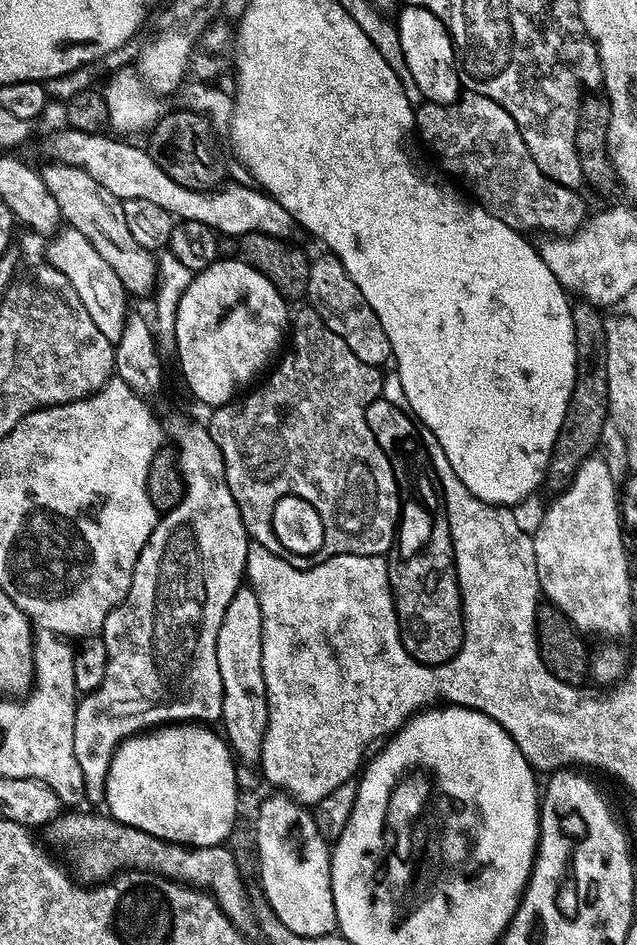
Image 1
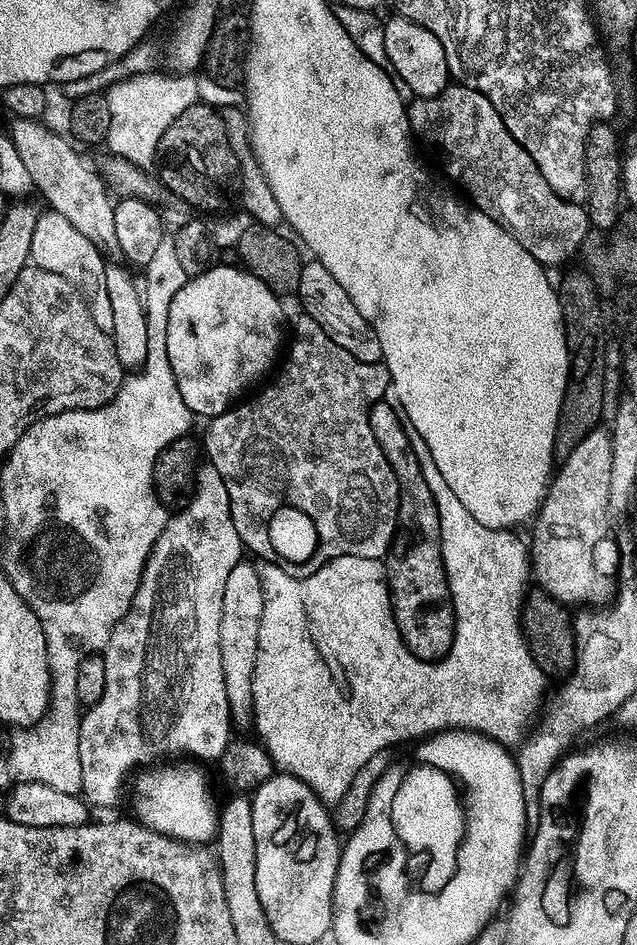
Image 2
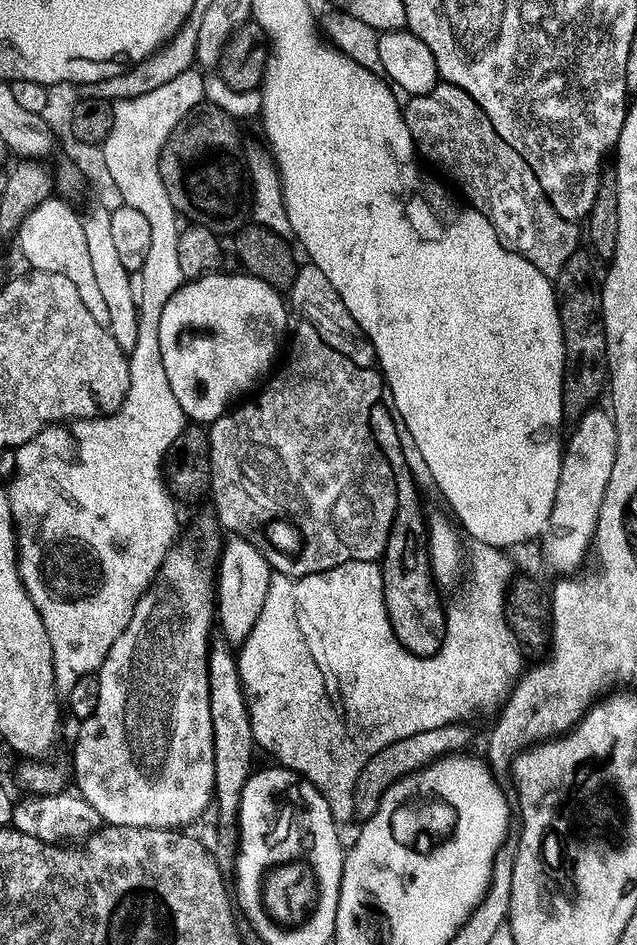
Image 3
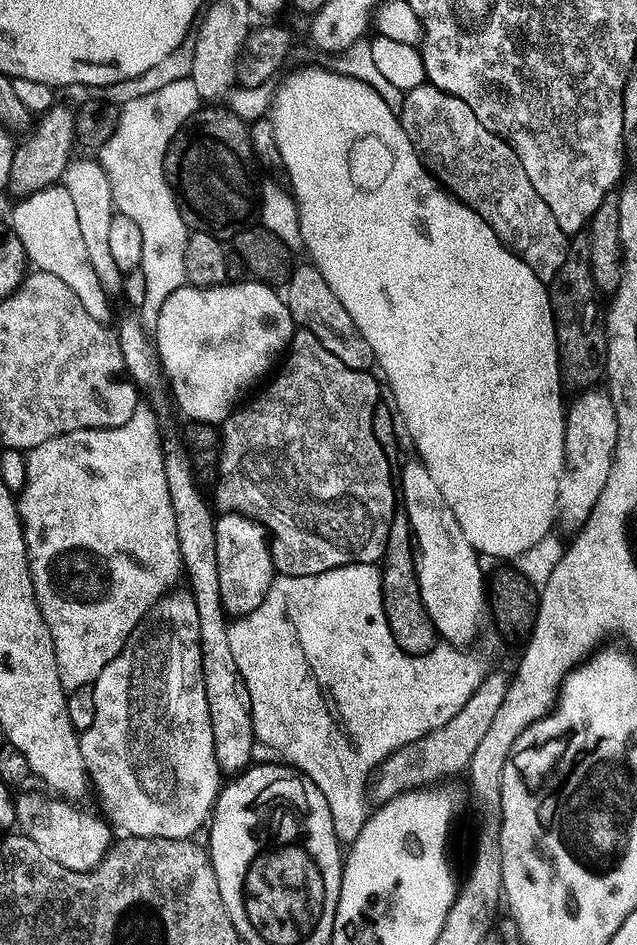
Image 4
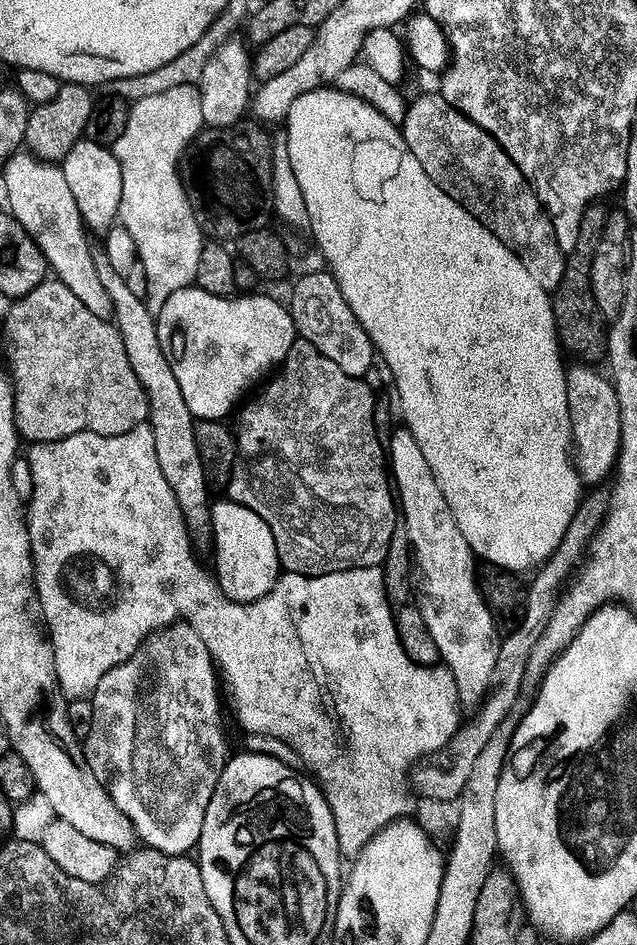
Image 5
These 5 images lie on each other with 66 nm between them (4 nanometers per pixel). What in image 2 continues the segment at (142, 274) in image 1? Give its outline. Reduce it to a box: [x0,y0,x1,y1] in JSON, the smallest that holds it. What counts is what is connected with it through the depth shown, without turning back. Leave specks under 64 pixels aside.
[10,119,120,258]

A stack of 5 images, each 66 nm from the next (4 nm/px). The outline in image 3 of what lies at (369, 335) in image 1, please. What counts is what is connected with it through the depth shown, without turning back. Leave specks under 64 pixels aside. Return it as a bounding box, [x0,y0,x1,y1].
[290,262,377,368]

